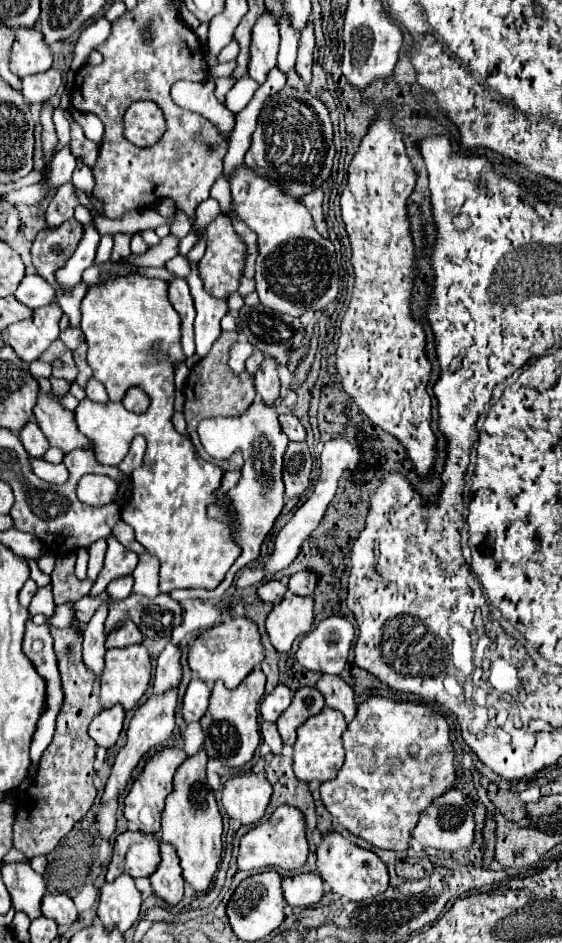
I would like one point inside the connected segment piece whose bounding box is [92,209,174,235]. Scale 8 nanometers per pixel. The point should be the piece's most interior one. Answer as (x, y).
(134, 221)

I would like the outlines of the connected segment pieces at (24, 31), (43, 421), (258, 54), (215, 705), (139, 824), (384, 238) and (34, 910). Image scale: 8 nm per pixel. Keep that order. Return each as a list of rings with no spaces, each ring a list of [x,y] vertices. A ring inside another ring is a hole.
[[[38,27],[16,29],[16,41],[10,55],[12,73],[24,77],[42,73],[52,67],[52,51]]]
[[[50,377],[50,383],[52,383],[52,389],[54,389],[52,399],[46,397],[46,395],[40,395],[40,399],[34,407],[36,421],[38,421],[40,429],[44,431],[46,439],[50,441],[52,447],[58,447],[62,453],[70,453],[76,447],[93,449],[92,443],[78,431],[78,427],[74,423],[74,413],[66,411],[56,401],[58,395],[68,393],[70,381]]]
[[[264,13],[252,31],[252,45],[250,45],[250,67],[248,75],[256,83],[264,83],[268,73],[276,67],[276,55],[278,55],[278,43],[280,33],[278,25],[268,19],[268,13]]]
[[[254,669],[236,689],[226,689],[224,683],[216,683],[210,705],[206,715],[200,719],[202,731],[204,731],[204,749],[208,757],[220,759],[228,767],[242,767],[248,763],[258,745],[260,745],[260,733],[258,733],[258,703],[264,695],[266,675],[262,669]]]
[[[164,747],[162,751],[156,751],[154,755],[150,755],[146,759],[140,775],[136,777],[136,781],[132,783],[132,787],[124,799],[124,817],[128,821],[132,821],[136,825],[136,829],[140,829],[144,833],[158,833],[160,817],[164,811],[164,799],[172,791],[172,779],[174,779],[176,769],[186,759],[188,759],[188,755],[180,747]]]
[[[380,109],[380,117],[370,125],[366,137],[362,139],[354,159],[348,169],[348,183],[340,197],[342,221],[352,245],[352,267],[354,267],[354,291],[350,305],[340,323],[340,339],[336,351],[336,369],[342,377],[342,387],[358,403],[358,407],[368,415],[372,423],[392,433],[400,443],[404,443],[410,459],[416,465],[418,475],[428,475],[434,463],[436,437],[430,429],[430,395],[426,391],[430,379],[430,363],[424,353],[426,335],[420,323],[410,315],[410,291],[414,279],[414,245],[410,237],[410,223],[406,215],[406,199],[410,197],[416,185],[416,173],[406,157],[400,131],[390,121],[392,111]]]
[[[10,863],[2,867],[4,885],[12,895],[16,911],[26,913],[30,919],[42,917],[42,897],[46,895],[44,877],[38,875],[28,863]]]

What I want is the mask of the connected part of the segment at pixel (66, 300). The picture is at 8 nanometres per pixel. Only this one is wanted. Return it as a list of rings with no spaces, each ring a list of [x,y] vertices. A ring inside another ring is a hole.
[[[80,283],[80,287],[76,287],[76,289],[68,291],[68,293],[62,293],[62,291],[60,291],[60,299],[56,299],[56,301],[58,301],[58,305],[62,307],[62,311],[68,315],[70,327],[80,327],[80,307],[78,307],[78,305],[80,305],[84,293],[86,293],[91,286],[92,285],[86,285],[86,283]]]

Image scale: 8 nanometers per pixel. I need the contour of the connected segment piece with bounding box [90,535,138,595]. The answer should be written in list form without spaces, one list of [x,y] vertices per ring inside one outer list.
[[[110,535],[106,541],[108,541],[108,549],[106,549],[106,557],[104,557],[104,567],[102,567],[90,595],[102,593],[112,579],[130,575],[138,563],[138,555],[128,551],[116,537]]]

